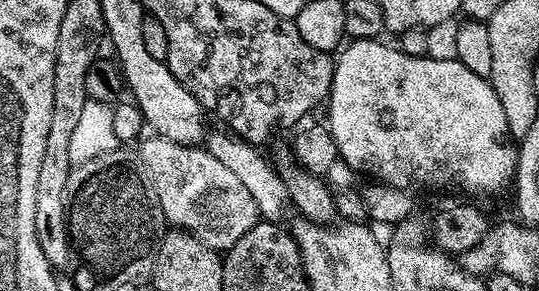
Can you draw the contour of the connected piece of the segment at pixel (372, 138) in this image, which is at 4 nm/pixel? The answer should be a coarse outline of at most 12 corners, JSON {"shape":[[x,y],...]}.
{"shape":[[376,39],[336,59],[337,156],[492,195],[517,148],[487,78]]}

